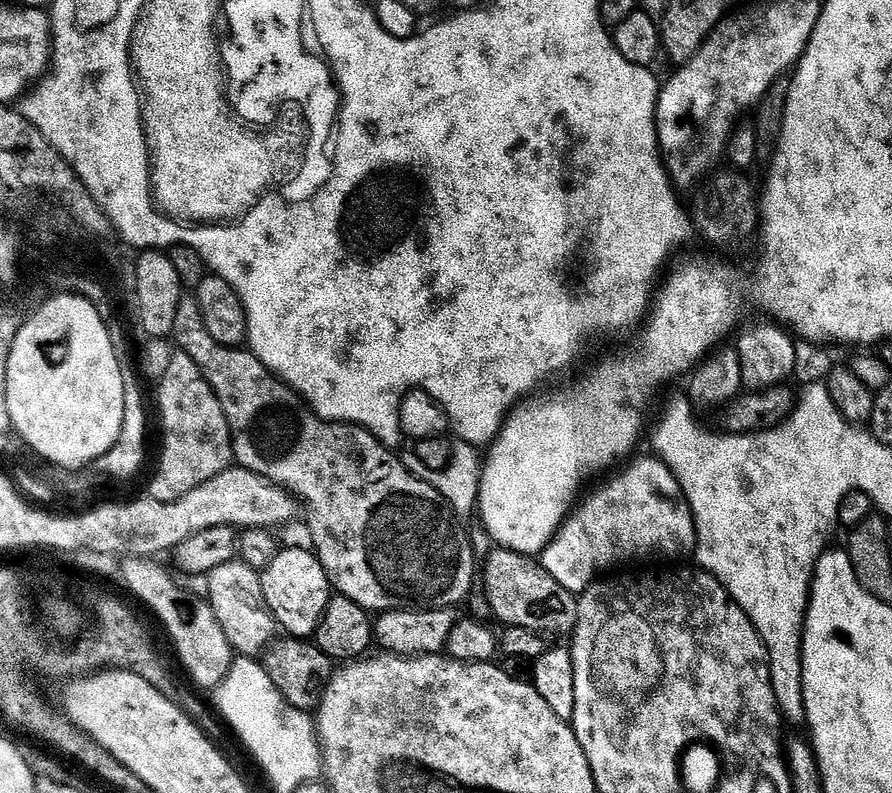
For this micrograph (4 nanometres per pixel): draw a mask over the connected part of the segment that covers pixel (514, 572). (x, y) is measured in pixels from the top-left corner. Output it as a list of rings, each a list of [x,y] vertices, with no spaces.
[[[496,546],[492,550],[493,556],[499,560],[494,565],[486,565],[485,568],[483,565],[484,596],[488,599],[489,610],[501,620],[500,624],[525,627],[526,630],[539,634],[571,633],[576,622],[577,597],[569,592],[549,569],[541,566],[535,559],[502,547]]]

